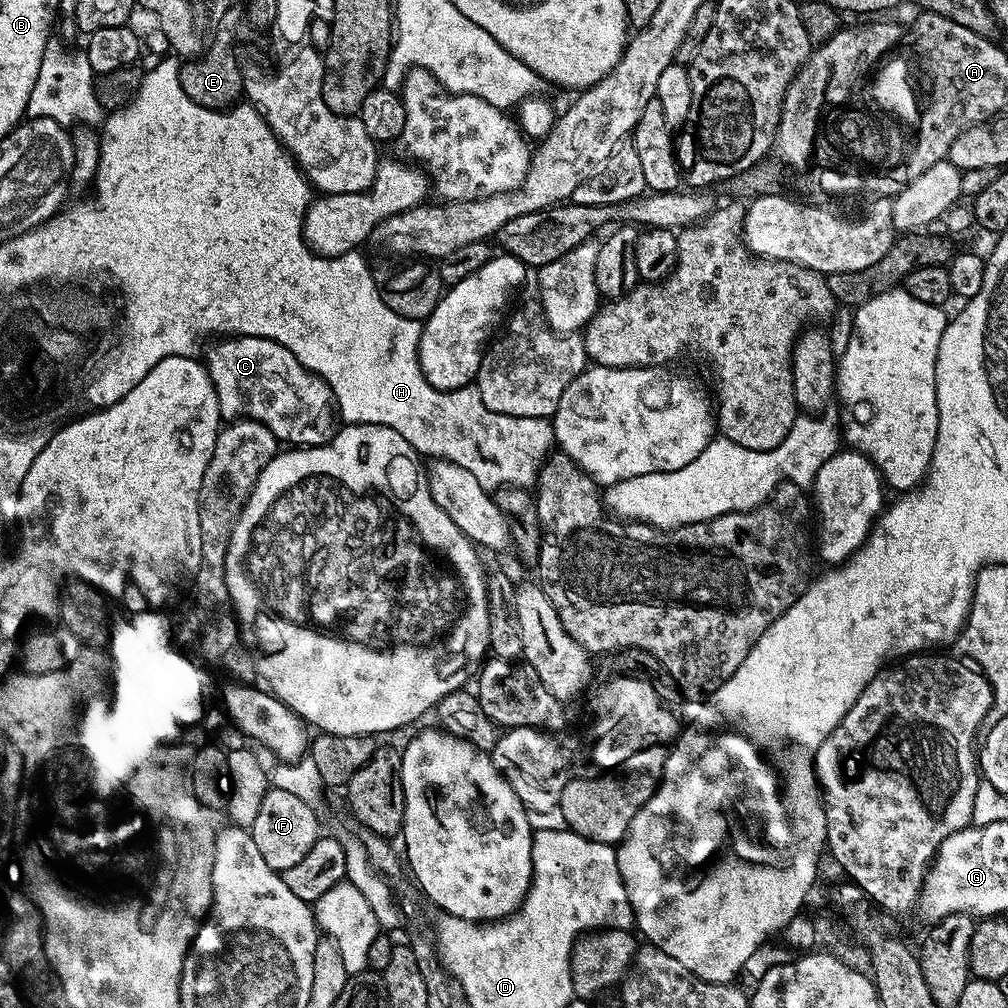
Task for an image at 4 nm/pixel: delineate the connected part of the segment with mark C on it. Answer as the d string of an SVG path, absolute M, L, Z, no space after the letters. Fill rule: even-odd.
M232 336L220 338L208 348L202 359L206 375L216 391L220 415L224 418L247 418L265 424L277 441L288 446L315 446L326 444L334 435L334 401L332 392L320 376L313 375L290 354L290 350L278 342L257 336Z

